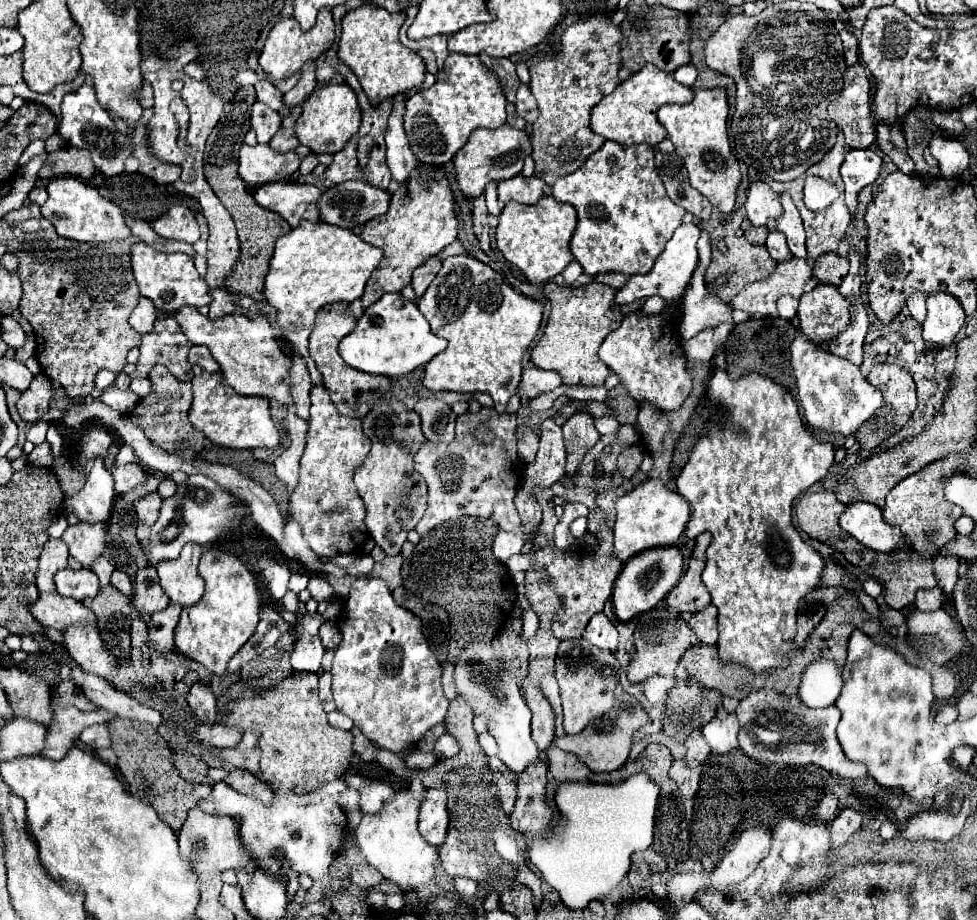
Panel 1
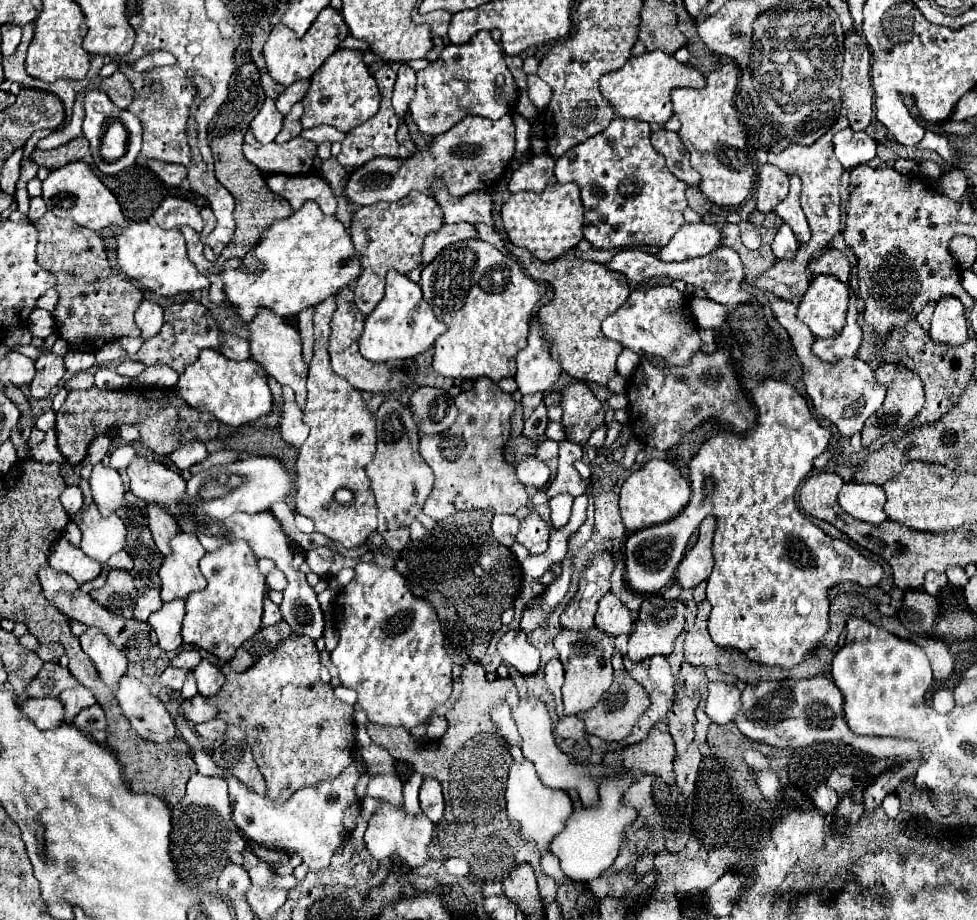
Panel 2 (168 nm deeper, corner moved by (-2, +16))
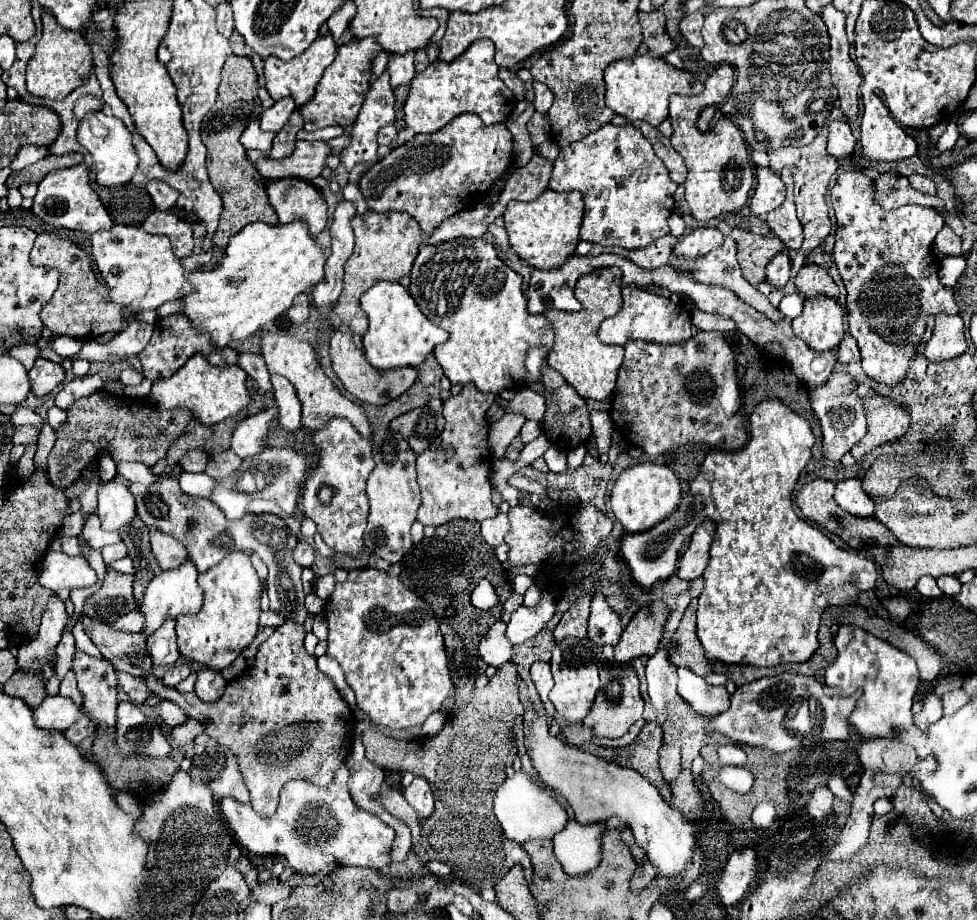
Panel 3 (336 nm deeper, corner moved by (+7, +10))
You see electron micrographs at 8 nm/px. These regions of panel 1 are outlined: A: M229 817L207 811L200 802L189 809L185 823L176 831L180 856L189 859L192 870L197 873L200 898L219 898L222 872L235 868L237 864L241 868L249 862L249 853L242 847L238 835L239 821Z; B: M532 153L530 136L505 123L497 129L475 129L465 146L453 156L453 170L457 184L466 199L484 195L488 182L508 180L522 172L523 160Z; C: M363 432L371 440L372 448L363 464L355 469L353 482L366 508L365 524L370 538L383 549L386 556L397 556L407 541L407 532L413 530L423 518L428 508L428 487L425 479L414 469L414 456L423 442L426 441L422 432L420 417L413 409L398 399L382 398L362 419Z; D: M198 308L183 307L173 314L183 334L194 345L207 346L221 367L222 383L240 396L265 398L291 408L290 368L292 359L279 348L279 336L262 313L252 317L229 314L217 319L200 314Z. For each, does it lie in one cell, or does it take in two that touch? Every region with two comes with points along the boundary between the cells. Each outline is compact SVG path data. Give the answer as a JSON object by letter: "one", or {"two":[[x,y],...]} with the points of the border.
{"A":"one","B":"one","C":"one","D":"one"}

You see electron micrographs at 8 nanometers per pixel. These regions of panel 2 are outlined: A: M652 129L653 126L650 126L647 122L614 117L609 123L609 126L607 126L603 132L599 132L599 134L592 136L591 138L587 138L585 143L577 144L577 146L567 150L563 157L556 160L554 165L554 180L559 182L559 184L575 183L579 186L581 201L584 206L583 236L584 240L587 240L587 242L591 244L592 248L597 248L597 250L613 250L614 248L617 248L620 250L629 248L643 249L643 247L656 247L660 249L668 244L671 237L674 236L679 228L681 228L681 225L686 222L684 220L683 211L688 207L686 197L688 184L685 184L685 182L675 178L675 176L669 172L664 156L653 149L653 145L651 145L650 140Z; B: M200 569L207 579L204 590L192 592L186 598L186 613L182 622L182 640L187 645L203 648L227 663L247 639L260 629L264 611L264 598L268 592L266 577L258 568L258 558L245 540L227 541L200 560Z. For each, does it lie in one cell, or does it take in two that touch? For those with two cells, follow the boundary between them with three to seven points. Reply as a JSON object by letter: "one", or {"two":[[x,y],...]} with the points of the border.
{"A":"one","B":"one"}

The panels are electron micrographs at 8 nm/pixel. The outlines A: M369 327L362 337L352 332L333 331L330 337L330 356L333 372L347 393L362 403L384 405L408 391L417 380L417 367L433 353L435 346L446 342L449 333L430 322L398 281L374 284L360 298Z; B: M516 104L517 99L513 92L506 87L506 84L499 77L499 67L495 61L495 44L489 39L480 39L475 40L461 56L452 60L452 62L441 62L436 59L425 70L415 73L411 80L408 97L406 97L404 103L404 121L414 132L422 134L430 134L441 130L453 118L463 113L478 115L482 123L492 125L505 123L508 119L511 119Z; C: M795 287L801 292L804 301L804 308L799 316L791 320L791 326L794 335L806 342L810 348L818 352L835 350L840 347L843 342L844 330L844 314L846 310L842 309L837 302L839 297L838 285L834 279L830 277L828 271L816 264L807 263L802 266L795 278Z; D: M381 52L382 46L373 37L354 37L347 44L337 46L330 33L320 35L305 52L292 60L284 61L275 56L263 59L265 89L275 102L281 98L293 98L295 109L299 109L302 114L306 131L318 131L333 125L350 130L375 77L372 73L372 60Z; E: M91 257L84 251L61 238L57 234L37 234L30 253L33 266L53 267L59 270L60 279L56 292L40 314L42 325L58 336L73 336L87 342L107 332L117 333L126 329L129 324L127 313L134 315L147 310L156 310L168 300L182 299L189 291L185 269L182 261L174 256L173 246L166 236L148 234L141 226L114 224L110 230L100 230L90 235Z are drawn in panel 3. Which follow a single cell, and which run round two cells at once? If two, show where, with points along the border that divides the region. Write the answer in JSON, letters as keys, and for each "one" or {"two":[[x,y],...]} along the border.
{"A":{"two":[[363,337],[362,348],[366,359],[375,368],[391,369],[401,365],[416,367]]},"B":"one","C":{"two":[[805,299],[820,294],[836,299]]},"D":{"two":[[338,46],[332,61],[321,73],[313,96],[299,109]]},"E":{"two":[[91,257],[93,269],[109,289],[110,298],[126,313]]}}

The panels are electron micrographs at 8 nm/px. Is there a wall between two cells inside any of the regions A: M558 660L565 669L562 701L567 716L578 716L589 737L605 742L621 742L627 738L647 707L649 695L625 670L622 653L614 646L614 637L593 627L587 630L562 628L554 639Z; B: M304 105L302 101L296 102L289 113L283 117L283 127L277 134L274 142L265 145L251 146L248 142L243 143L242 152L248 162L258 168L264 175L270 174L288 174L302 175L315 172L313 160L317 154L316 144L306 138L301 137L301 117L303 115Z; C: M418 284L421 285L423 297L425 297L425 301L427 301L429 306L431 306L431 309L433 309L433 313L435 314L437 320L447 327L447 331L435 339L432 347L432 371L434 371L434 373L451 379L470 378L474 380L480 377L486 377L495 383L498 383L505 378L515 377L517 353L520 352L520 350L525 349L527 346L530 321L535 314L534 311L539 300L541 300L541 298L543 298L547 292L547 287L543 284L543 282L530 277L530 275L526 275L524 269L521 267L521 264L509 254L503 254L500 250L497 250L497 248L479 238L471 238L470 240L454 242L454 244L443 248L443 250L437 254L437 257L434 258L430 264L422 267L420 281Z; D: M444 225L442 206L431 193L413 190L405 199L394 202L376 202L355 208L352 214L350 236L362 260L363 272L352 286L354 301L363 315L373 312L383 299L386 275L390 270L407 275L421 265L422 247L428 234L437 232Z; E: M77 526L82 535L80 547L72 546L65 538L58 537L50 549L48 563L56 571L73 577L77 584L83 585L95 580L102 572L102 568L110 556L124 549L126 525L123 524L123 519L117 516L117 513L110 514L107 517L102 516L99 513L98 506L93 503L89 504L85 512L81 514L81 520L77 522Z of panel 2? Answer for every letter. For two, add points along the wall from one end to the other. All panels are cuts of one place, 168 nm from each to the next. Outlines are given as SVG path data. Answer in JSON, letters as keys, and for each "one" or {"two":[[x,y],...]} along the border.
{"A":{"two":[[615,648],[611,657],[613,679],[610,685],[594,705],[577,715]]},"B":{"two":[[300,135],[296,135],[282,143],[274,142]]},"C":"one","D":"one","E":{"two":[[80,546],[88,555],[103,565]]}}

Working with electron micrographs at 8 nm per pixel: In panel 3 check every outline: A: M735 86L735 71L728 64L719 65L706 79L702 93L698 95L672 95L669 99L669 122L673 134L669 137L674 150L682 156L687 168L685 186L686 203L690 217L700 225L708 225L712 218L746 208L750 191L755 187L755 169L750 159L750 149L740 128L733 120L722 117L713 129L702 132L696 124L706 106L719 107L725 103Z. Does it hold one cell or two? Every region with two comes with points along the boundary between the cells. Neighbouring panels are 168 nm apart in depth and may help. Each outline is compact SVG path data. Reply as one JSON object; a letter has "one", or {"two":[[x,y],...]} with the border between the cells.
{"A":"one"}

